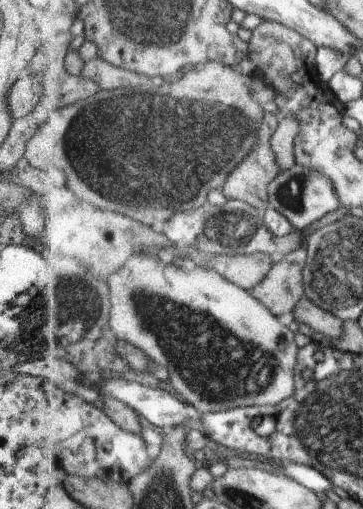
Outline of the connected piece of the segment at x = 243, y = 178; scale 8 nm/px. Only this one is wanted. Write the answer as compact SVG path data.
M273 112L266 113L261 125L260 146L256 148L254 154L251 154L251 158L249 158L247 162L241 164L230 174L230 179L224 186L223 192L227 198L238 199L249 203L262 213L266 212L271 207L270 187L282 173L279 160L277 160L277 152L275 152L272 146L272 139L280 128L281 120L282 116L280 114L273 114Z

